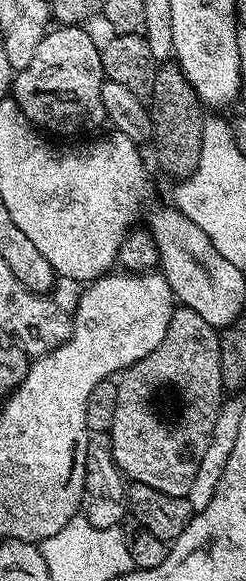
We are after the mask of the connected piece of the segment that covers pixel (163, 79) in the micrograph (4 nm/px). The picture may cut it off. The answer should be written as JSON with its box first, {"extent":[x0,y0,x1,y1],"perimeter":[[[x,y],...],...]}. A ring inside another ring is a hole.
{"extent":[151,65,206,176],"perimeter":[[[160,65],[156,69],[155,82],[151,101],[157,107],[152,107],[151,117],[153,120],[152,141],[157,141],[157,150],[161,153],[161,166],[178,176],[188,176],[199,164],[200,146],[203,140],[203,126],[206,111],[203,109],[201,97],[194,92],[178,65]]]}

